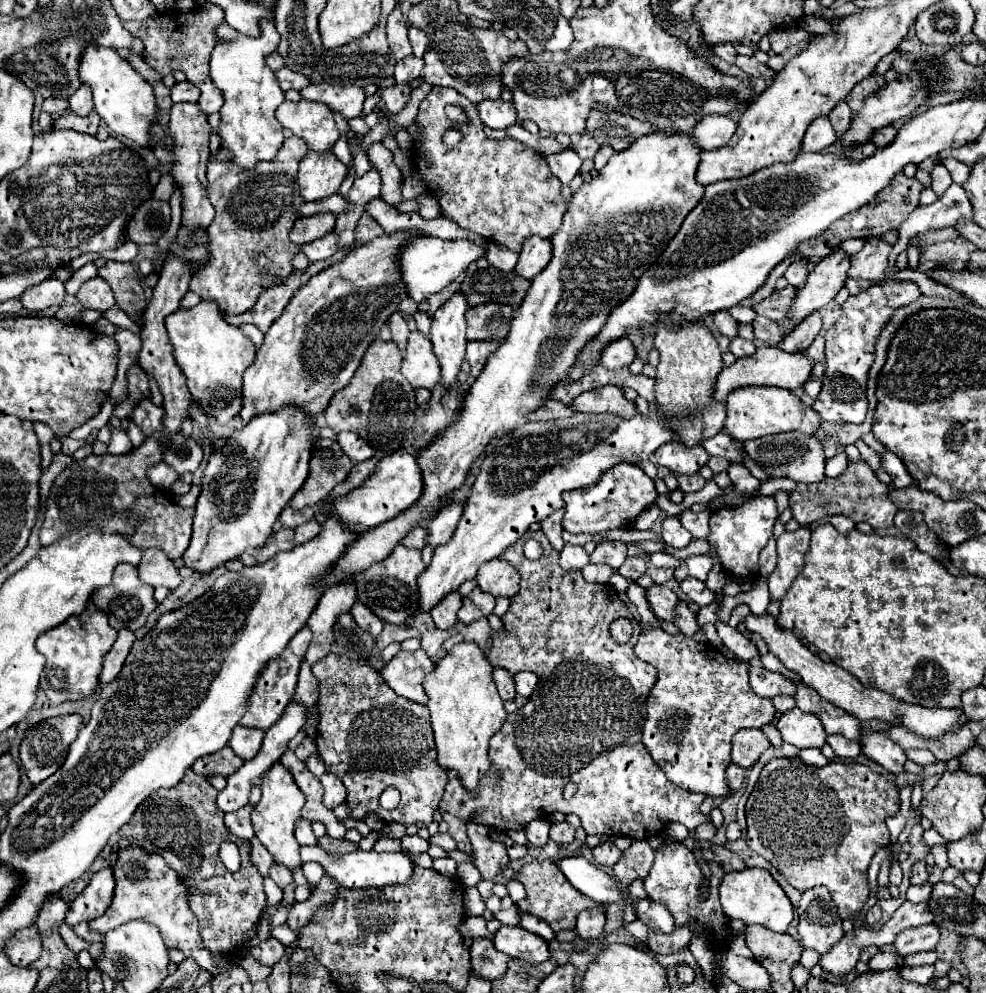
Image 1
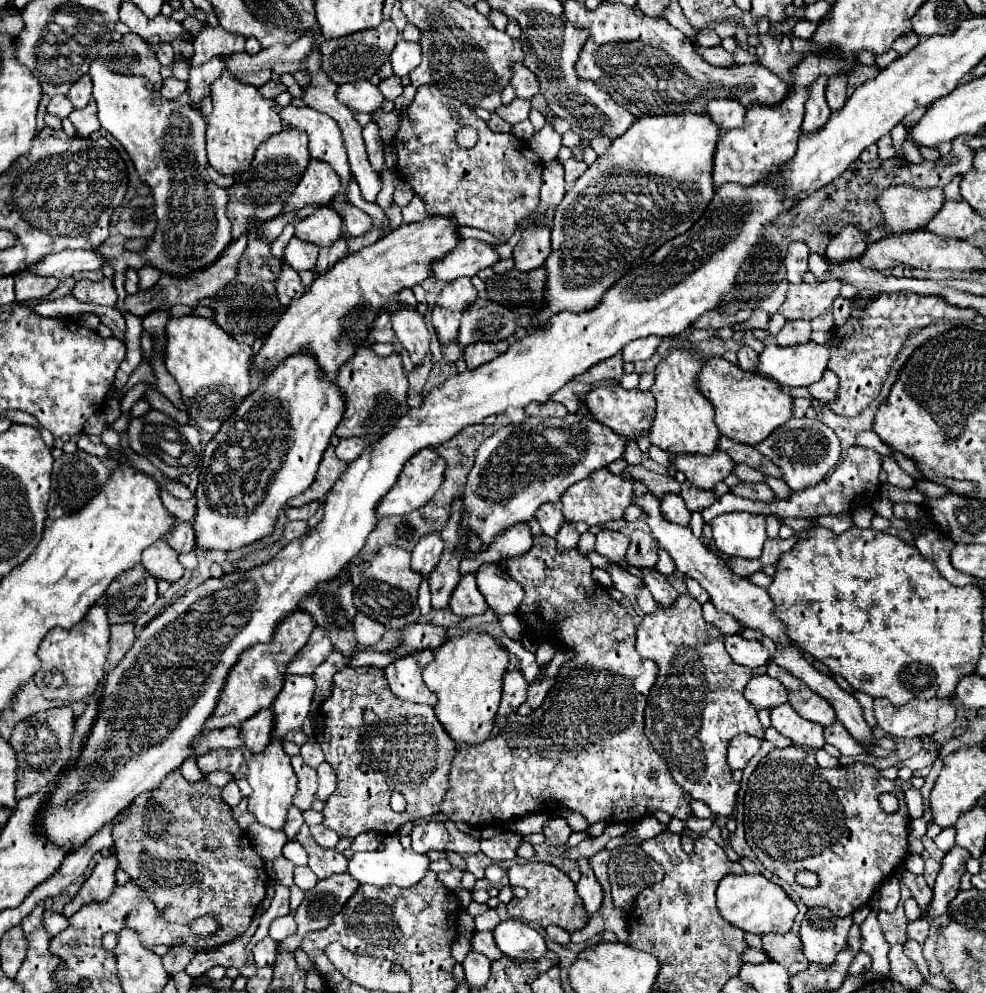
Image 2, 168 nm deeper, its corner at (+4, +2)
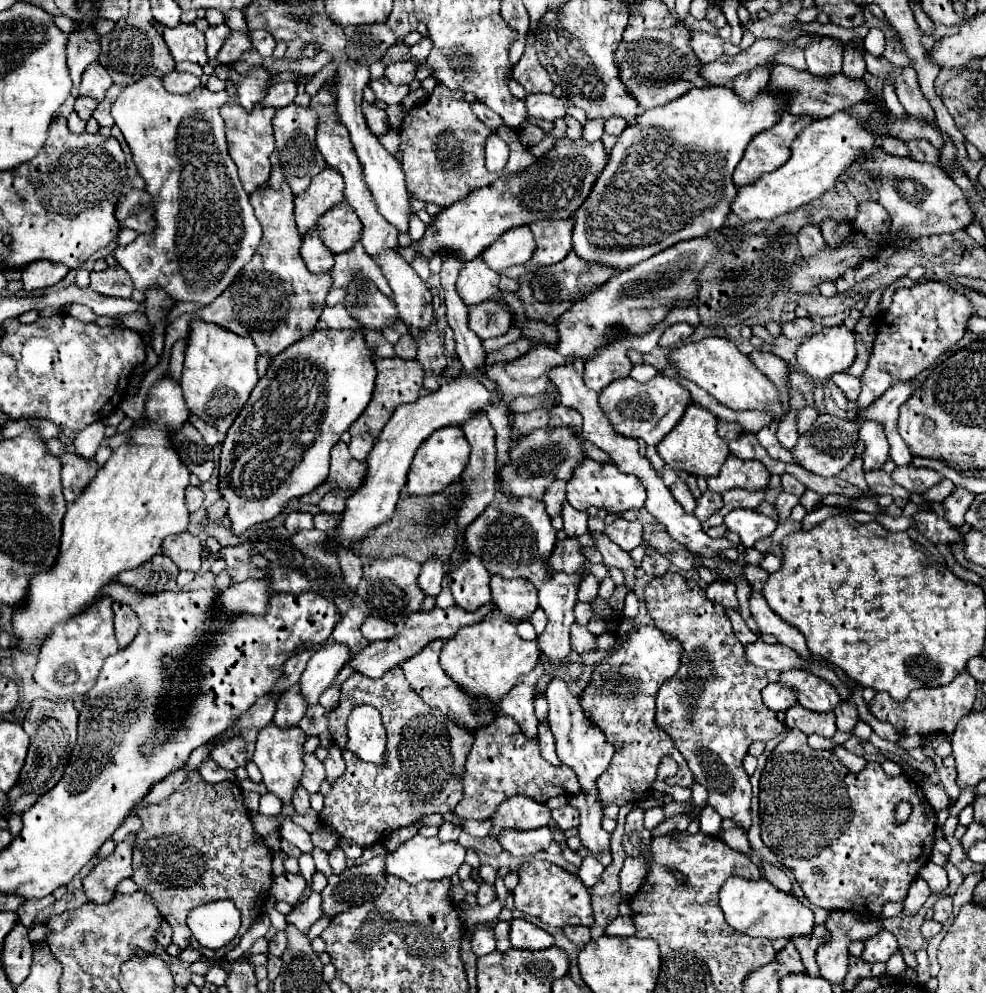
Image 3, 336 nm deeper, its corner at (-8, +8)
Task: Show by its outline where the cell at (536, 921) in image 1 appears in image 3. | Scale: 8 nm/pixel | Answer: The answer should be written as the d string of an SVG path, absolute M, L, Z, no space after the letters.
M564 927L564 933L578 947L584 947L590 941L590 929L588 927Z

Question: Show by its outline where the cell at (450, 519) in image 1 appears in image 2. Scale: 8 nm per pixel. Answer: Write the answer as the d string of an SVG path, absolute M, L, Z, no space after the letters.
M432 531L432 535L424 535L424 539L420 539L420 543L412 551L412 569L422 575L428 575L438 565L442 551L444 541L440 533Z

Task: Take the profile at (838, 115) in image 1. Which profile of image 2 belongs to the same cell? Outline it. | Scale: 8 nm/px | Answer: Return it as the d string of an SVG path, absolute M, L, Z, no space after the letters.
M842 77L828 79L828 85L826 85L826 101L828 101L828 107L834 113L840 111L840 107L844 107L844 103L846 103L846 85L848 85L848 81L842 79Z

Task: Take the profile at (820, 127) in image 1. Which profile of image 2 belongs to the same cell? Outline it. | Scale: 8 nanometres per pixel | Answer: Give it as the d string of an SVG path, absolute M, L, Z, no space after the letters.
M820 77L818 81L812 83L812 91L806 101L806 115L804 115L804 123L802 123L802 133L816 133L820 127L824 127L824 123L828 123L832 111L826 103L824 89L826 89L826 77Z

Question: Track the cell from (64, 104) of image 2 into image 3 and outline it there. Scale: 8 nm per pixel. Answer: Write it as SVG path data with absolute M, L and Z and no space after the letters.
M78 97L76 99L76 113L78 113L78 117L82 119L82 121L88 121L90 117L92 117L92 111L96 109L96 101L92 101L92 99L88 99L88 97Z

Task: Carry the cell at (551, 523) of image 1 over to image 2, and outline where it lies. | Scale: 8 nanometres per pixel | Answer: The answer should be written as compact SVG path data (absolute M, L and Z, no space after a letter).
M546 503L536 511L536 519L542 527L542 531L550 537L556 537L560 527L564 525L564 515L562 515L562 505L560 503Z

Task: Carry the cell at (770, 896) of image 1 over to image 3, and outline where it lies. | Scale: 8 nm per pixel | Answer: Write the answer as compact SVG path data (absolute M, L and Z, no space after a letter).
M730 877L720 887L718 905L720 905L728 925L732 929L736 929L738 933L744 933L744 935L750 935L750 937L766 937L770 941L780 939L780 937L792 939L792 937L812 933L812 929L814 929L812 911L806 905L802 905L796 897L790 897L790 895L778 891L766 879L750 881L750 879Z

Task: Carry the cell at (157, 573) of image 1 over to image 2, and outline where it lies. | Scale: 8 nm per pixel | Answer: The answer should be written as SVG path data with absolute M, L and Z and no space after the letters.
M156 541L142 551L142 565L152 577L164 579L168 583L178 581L184 573L184 567L180 565L178 555L164 541Z

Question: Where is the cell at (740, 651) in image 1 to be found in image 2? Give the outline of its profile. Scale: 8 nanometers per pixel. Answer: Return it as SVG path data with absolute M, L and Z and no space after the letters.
M724 635L726 651L730 653L732 661L746 667L760 667L766 665L770 653L760 641L748 641L742 635Z

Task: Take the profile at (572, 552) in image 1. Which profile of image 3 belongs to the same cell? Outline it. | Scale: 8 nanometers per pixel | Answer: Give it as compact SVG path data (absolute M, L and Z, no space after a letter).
M564 503L562 509L562 519L564 519L564 531L568 537L578 537L588 531L588 513L572 509L572 505Z

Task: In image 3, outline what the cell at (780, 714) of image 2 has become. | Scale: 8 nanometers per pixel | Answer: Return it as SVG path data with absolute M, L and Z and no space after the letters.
M794 705L792 709L786 711L786 721L784 725L788 729L800 729L806 735L822 735L822 737L832 737L836 733L836 717L832 711L828 713L816 713L808 711L802 705Z

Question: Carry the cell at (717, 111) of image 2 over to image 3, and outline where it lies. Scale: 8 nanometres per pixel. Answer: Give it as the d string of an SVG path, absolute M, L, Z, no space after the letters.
M764 63L764 65L758 65L756 69L744 71L744 73L740 73L740 75L732 81L732 87L736 89L736 93L738 93L744 101L752 101L752 97L754 97L758 91L762 91L764 87L768 87L770 69L772 69L772 63Z

